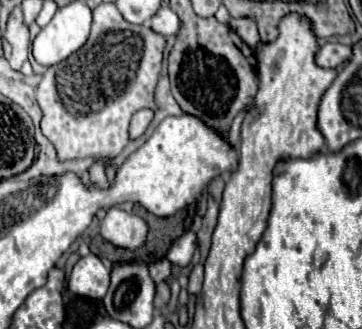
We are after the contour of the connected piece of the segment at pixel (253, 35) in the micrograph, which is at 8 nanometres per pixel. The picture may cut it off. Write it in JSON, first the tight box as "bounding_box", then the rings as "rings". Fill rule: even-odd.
{"bounding_box":[230,18,260,48],"rings":[[[230,18],[230,26],[252,46],[258,48],[260,46],[260,36],[258,36],[258,28],[256,24],[240,24],[240,18]]]}

